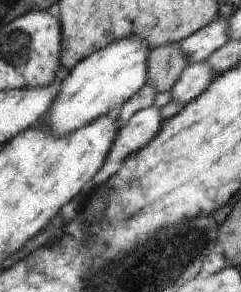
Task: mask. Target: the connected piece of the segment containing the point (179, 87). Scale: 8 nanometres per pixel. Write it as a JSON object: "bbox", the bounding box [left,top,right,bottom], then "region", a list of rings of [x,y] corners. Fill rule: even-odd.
{"bbox":[171,61,214,104],"region":[[[207,61],[199,64],[189,64],[181,73],[179,80],[171,88],[171,100],[175,104],[184,104],[195,100],[200,94],[203,94],[214,76],[211,74],[211,68],[207,66]]]}

